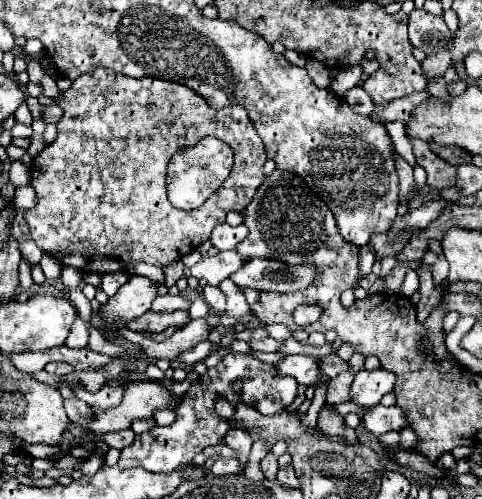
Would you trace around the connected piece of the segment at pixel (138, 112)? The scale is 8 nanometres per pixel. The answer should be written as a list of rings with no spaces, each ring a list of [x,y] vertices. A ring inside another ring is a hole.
[[[97,68],[97,72],[89,72],[81,78],[77,78],[73,82],[73,86],[61,94],[61,100],[57,102],[65,114],[61,118],[61,122],[57,122],[57,140],[53,144],[47,144],[43,148],[41,154],[37,154],[37,158],[33,158],[31,162],[31,186],[35,190],[35,196],[37,196],[37,204],[35,208],[27,210],[25,216],[27,216],[27,222],[29,222],[29,230],[31,230],[31,236],[35,240],[35,244],[47,252],[49,256],[57,258],[63,266],[73,266],[77,270],[81,270],[83,274],[113,274],[113,272],[129,272],[135,264],[139,262],[145,262],[145,264],[153,264],[153,266],[167,266],[175,260],[181,260],[183,256],[187,256],[191,250],[195,250],[201,242],[205,242],[209,236],[211,236],[211,230],[219,224],[219,222],[225,222],[225,214],[229,210],[235,210],[235,212],[241,212],[243,208],[249,206],[249,202],[253,200],[253,194],[255,190],[261,186],[263,182],[263,164],[267,160],[265,156],[265,148],[261,144],[261,138],[257,136],[257,132],[253,130],[253,124],[247,116],[247,110],[241,108],[239,104],[235,106],[229,106],[229,108],[223,108],[223,110],[213,110],[207,106],[207,102],[195,94],[193,90],[189,90],[187,86],[183,84],[177,84],[177,82],[167,82],[167,80],[159,80],[159,78],[127,78],[127,76],[117,76],[115,72],[109,72],[107,68]],[[207,134],[215,134],[217,138],[221,138],[223,142],[227,142],[233,150],[235,150],[235,164],[231,168],[231,174],[229,178],[221,184],[221,188],[197,210],[179,210],[175,206],[171,206],[169,198],[167,198],[167,184],[165,184],[165,172],[167,172],[167,164],[171,160],[171,156],[175,152],[179,152],[181,148],[187,148],[191,144],[195,144],[197,138],[201,136],[207,136]]]

